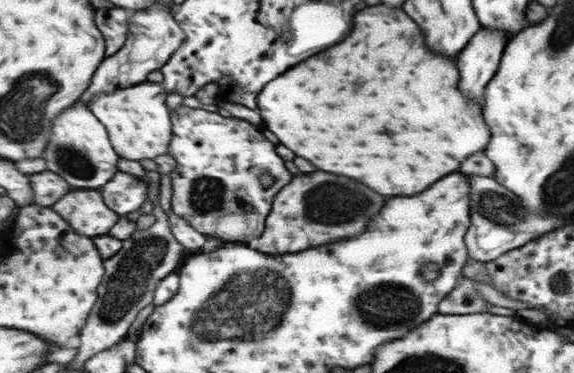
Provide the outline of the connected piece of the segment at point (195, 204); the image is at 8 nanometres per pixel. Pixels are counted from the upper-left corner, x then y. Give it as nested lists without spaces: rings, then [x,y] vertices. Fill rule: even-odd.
[[[180,105],[171,112],[173,139],[169,154],[176,162],[175,169],[170,172],[173,190],[170,203],[173,211],[206,235],[216,234],[217,220],[228,212],[254,210],[260,212],[260,226],[256,226],[254,238],[260,238],[262,230],[266,228],[266,218],[272,212],[276,194],[292,182],[292,174],[284,158],[276,154],[276,144],[272,144],[250,122],[221,116],[214,108]],[[262,174],[274,174],[276,184],[266,190],[260,182]]]

